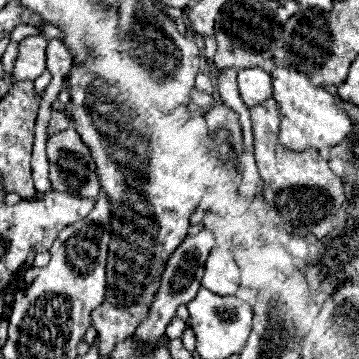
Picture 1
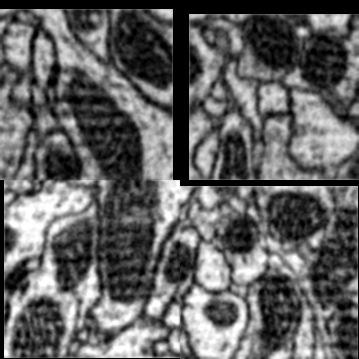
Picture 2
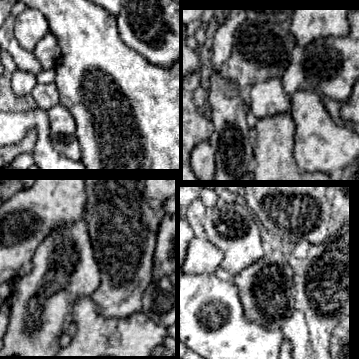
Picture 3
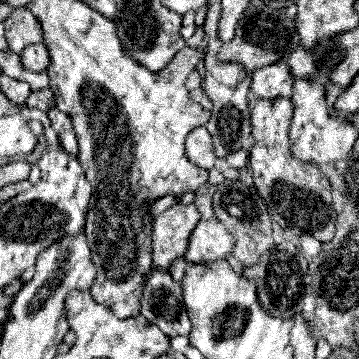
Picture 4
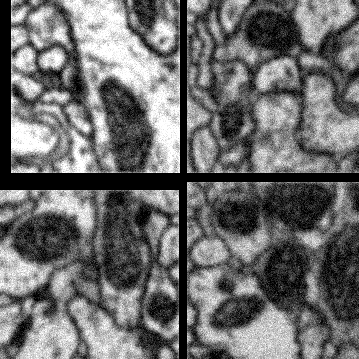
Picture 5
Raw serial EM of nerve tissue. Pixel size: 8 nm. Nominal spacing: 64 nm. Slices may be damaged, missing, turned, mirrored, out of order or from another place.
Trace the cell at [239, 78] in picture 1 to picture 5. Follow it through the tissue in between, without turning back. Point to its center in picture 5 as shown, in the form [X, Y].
[278, 75]

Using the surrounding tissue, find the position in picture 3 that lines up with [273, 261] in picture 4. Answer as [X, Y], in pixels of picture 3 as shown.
[261, 266]

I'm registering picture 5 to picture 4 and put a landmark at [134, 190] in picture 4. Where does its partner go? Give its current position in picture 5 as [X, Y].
[140, 204]

